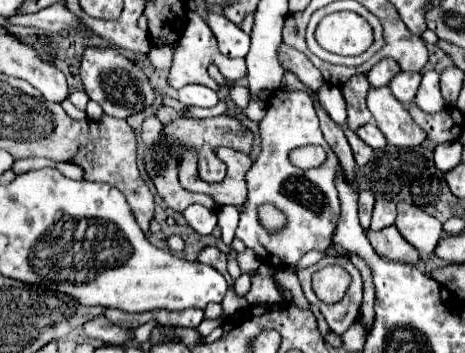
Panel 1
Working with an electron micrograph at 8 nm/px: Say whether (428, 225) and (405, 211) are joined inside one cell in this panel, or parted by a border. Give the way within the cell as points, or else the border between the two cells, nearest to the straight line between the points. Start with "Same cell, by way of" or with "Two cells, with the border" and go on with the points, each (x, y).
Same cell, by way of (414, 220)

